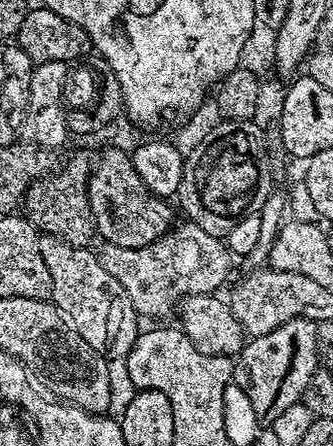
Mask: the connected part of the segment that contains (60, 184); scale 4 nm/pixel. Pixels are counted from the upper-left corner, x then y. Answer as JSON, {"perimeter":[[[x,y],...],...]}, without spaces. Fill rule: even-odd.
{"perimeter":[[[79,149],[60,167],[59,173],[57,169],[57,171],[52,171],[36,179],[27,189],[27,196],[23,198],[22,208],[27,209],[26,220],[30,221],[40,234],[48,237],[60,237],[62,241],[70,245],[90,246],[92,244],[90,241],[96,240],[97,237],[93,211],[89,205],[89,181],[92,168],[93,157],[90,157],[85,150]]]}

